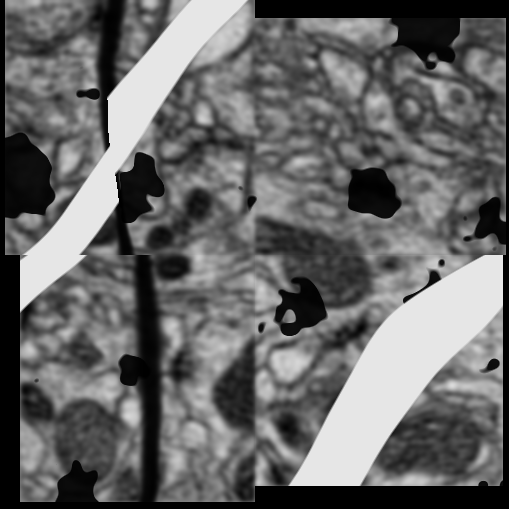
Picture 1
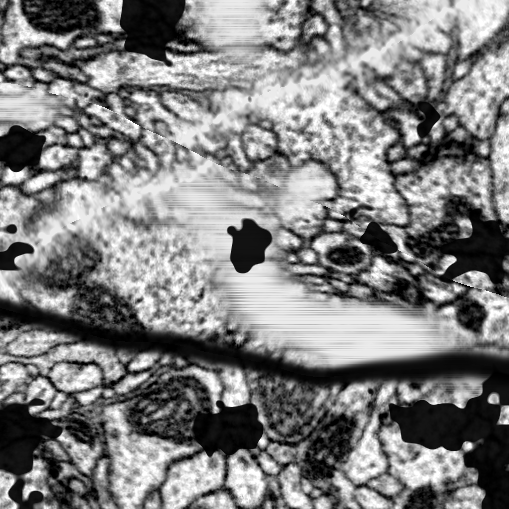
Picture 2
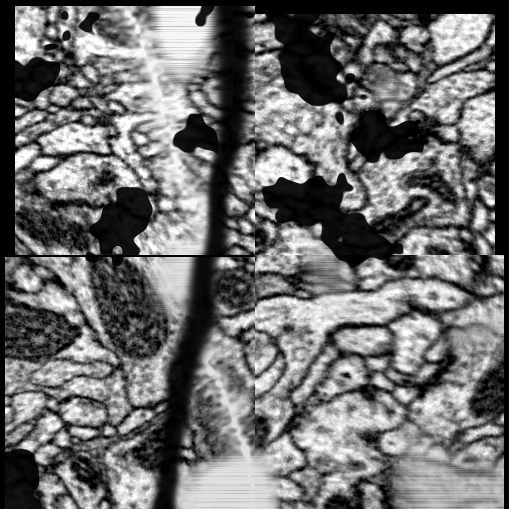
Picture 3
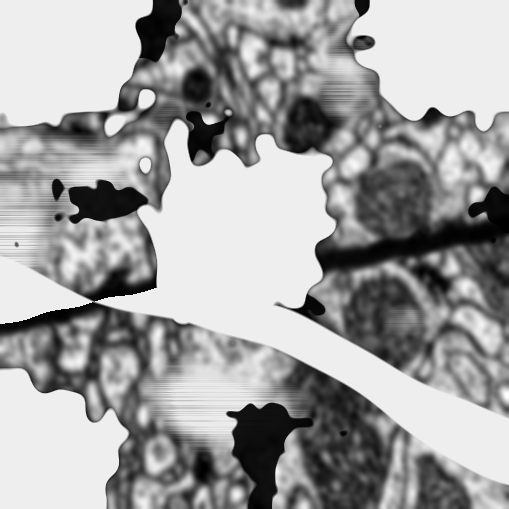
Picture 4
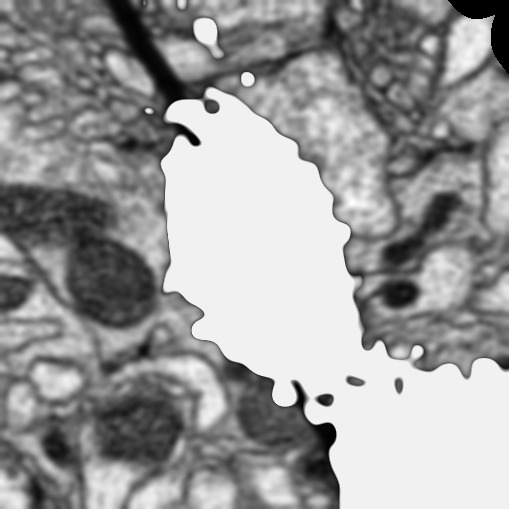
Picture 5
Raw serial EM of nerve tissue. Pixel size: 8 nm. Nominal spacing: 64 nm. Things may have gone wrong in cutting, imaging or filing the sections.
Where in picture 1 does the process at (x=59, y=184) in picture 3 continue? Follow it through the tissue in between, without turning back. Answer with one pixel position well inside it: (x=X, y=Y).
(x=316, y=209)

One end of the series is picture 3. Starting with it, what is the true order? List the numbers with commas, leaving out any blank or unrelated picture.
3, 2, 5, 1, 4

